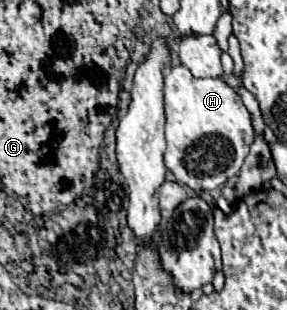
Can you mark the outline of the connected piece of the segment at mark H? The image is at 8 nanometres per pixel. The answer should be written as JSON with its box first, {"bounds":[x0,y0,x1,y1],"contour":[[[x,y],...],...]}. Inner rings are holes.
{"bounds":[164,67,255,191],"contour":[[[172,67],[164,77],[164,115],[164,163],[180,185],[188,185],[194,191],[208,191],[226,185],[238,175],[255,133],[240,95],[222,77],[196,79],[188,67]]]}

